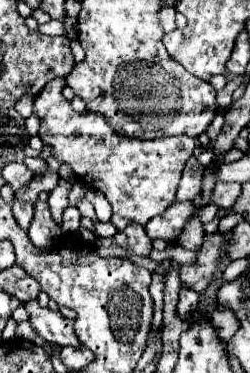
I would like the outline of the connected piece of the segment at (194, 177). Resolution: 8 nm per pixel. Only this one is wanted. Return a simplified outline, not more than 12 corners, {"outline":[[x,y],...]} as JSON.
{"outline":[[190,157],[182,173],[176,201],[200,195],[204,167]]}

